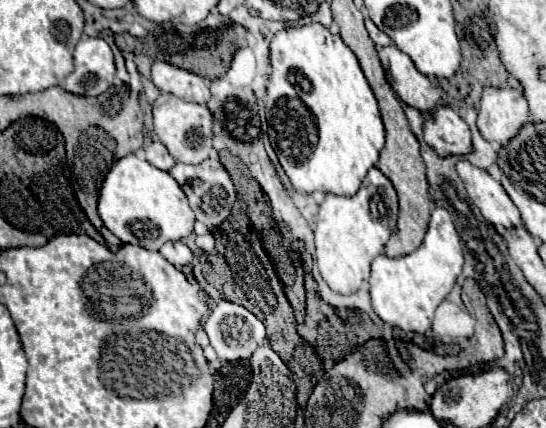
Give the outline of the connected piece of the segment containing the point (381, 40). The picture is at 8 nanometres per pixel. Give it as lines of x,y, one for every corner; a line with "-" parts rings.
365,17
365,27
367,27
367,31
369,31
369,37
373,39
373,43
377,45
377,47
387,47
387,45
391,45
393,41
381,31
381,29
377,29
375,27
375,23
369,19
369,17

